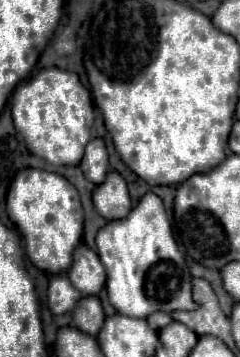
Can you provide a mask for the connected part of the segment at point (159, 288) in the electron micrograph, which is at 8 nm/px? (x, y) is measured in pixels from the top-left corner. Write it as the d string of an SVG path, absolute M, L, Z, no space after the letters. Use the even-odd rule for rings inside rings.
M145 193L139 203L129 211L127 219L115 219L107 221L105 227L97 231L97 253L101 263L107 269L107 295L109 303L117 309L121 315L131 315L131 317L147 317L155 311L191 311L195 307L195 299L191 299L191 275L187 269L187 261L183 253L177 247L177 241L171 231L171 223L165 215L163 201L153 193Z

